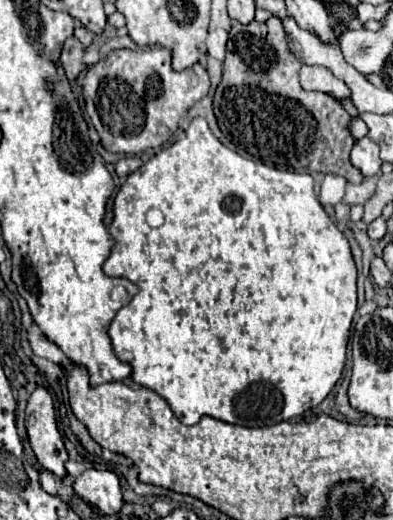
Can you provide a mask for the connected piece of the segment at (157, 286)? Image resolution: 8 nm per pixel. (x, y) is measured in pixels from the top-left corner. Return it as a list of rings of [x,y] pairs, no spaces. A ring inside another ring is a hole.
[[[196,117],[182,139],[156,153],[148,163],[144,163],[126,179],[114,197],[112,211],[114,219],[108,231],[114,239],[114,249],[110,251],[102,269],[108,277],[130,279],[138,285],[138,293],[116,313],[110,325],[110,339],[116,357],[124,363],[130,363],[130,377],[136,385],[148,387],[164,397],[174,415],[184,425],[196,425],[204,415],[242,427],[276,425],[280,421],[288,421],[290,417],[302,415],[326,399],[326,395],[340,379],[346,363],[346,345],[352,317],[356,313],[356,265],[348,239],[336,229],[334,221],[330,221],[322,209],[314,193],[314,179],[308,173],[292,173],[266,167],[262,161],[224,147],[212,135],[208,123],[202,117]]]

